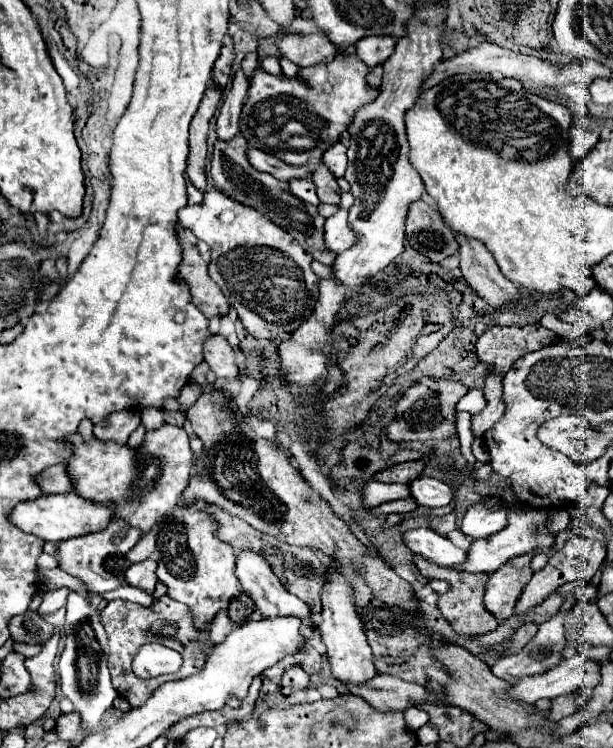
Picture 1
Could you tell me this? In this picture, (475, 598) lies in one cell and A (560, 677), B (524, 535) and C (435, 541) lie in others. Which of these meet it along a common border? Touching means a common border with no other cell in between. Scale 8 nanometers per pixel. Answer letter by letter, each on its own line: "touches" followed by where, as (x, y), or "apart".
A: apart
B: touches (468, 572)
C: touches (431, 560)

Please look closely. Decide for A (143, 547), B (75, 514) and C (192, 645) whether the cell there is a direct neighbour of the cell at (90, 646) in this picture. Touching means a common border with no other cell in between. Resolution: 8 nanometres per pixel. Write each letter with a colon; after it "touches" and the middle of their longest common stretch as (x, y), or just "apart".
A: apart
B: apart
C: touches (109, 653)

